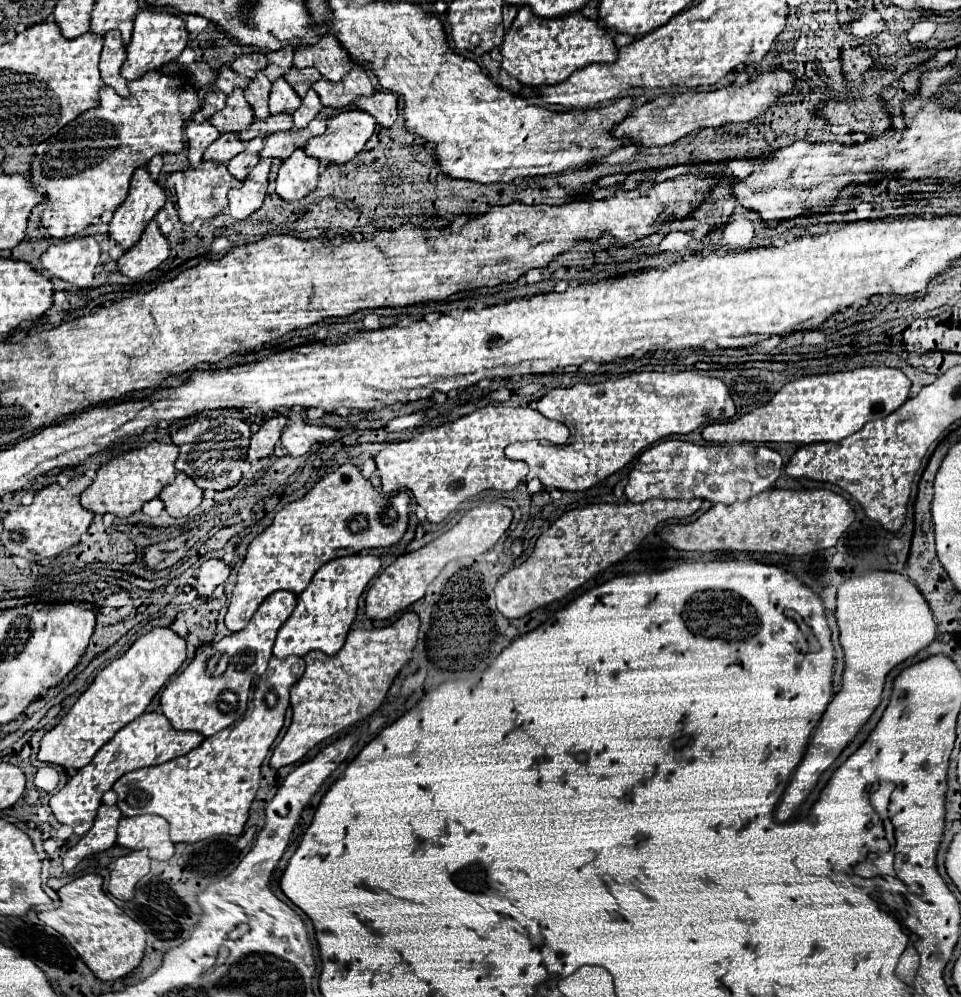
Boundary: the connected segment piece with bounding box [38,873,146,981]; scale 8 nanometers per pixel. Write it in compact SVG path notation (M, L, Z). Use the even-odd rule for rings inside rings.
M88 873L66 883L58 889L58 897L60 907L40 911L38 919L64 935L98 979L116 981L140 965L146 945L146 931L102 891L100 875Z

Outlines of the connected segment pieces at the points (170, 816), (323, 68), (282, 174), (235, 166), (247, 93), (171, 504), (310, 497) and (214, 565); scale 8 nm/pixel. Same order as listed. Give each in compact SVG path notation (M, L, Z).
M272 657L268 663L266 673L258 679L254 687L254 697L250 701L252 709L250 715L246 715L240 723L226 727L218 731L212 737L206 737L196 749L190 753L172 759L168 763L156 765L156 767L142 767L138 771L130 771L122 775L114 783L114 791L118 795L118 809L122 815L132 817L132 815L144 815L144 813L154 813L164 817L170 823L170 839L174 843L196 843L202 839L208 839L212 835L240 835L244 829L244 823L248 819L250 805L256 797L258 791L258 779L260 779L260 765L278 737L282 723L284 723L284 713L290 705L290 689L292 685L302 677L304 673L304 659L302 657L288 657L288 659L276 659Z
M326 35L316 45L296 47L294 67L316 67L322 77L330 81L340 81L354 67L354 61L332 35Z
M296 149L280 165L276 177L276 193L286 201L298 201L316 187L316 179L318 179L318 159L308 157L304 149Z
M254 137L246 143L246 149L242 153L238 153L234 159L228 161L228 171L236 177L236 179L244 179L250 169L260 161L260 151L264 145L264 137Z
M260 71L256 75L256 79L252 79L250 85L244 89L244 97L252 105L254 117L258 117L258 119L264 119L264 117L270 115L268 113L268 93L270 93L270 85L272 83L268 81L268 77Z
M176 473L176 479L162 489L160 499L172 517L184 517L200 505L202 489L198 489L190 477Z
M350 463L320 479L300 501L288 503L278 511L272 525L248 545L224 619L226 627L230 631L242 631L258 605L278 589L300 595L312 575L336 557L396 545L408 527L408 505L410 497L406 491L392 495L376 491L372 483L362 477L360 469Z
M208 559L198 569L196 591L200 597L210 597L218 585L222 585L230 575L230 567L222 559Z

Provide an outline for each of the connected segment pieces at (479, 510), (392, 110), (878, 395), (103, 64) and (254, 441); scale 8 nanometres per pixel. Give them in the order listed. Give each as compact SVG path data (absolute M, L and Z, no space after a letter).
M482 503L466 511L452 529L442 533L438 539L434 539L426 547L400 555L384 573L376 577L376 581L370 585L366 593L366 615L370 619L388 619L394 613L416 603L418 599L424 597L426 587L440 573L440 569L444 569L446 563L460 557L472 557L488 551L510 527L510 521L512 521L512 511L500 503Z
M374 91L372 95L362 95L354 101L354 105L370 115L374 115L374 119L384 125L390 127L396 121L396 105L398 105L398 95L394 93L382 93L382 91Z
M862 367L840 373L810 375L786 383L770 403L754 409L740 419L706 425L702 437L710 443L744 443L744 441L794 441L818 443L840 441L864 423L884 419L896 411L910 395L910 379L892 367Z
M110 31L104 35L104 49L102 49L102 59L100 59L100 73L102 81L112 87L116 93L122 97L128 97L128 81L122 79L120 67L126 59L122 37L118 31Z
M276 415L260 425L260 429L250 439L250 447L248 447L248 461L250 463L274 453L274 447L282 435L282 429L286 427L286 421L288 419L284 415Z

